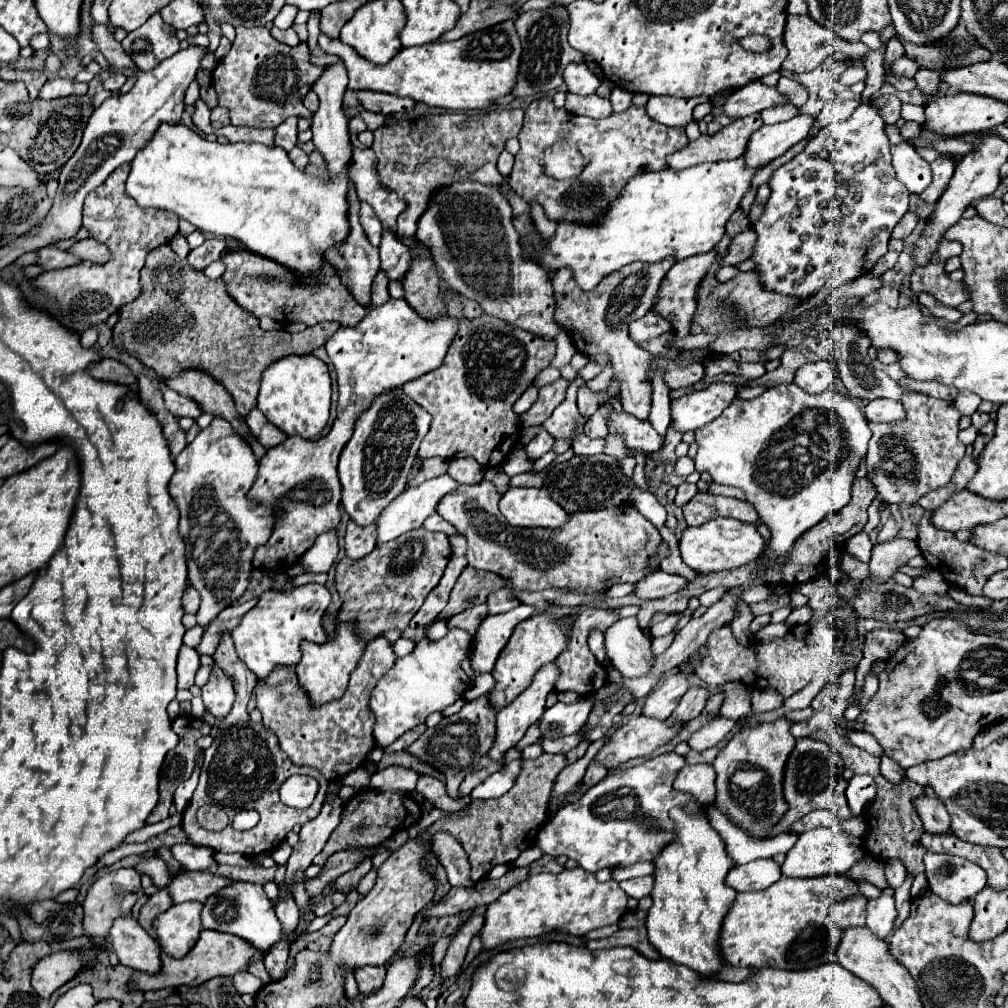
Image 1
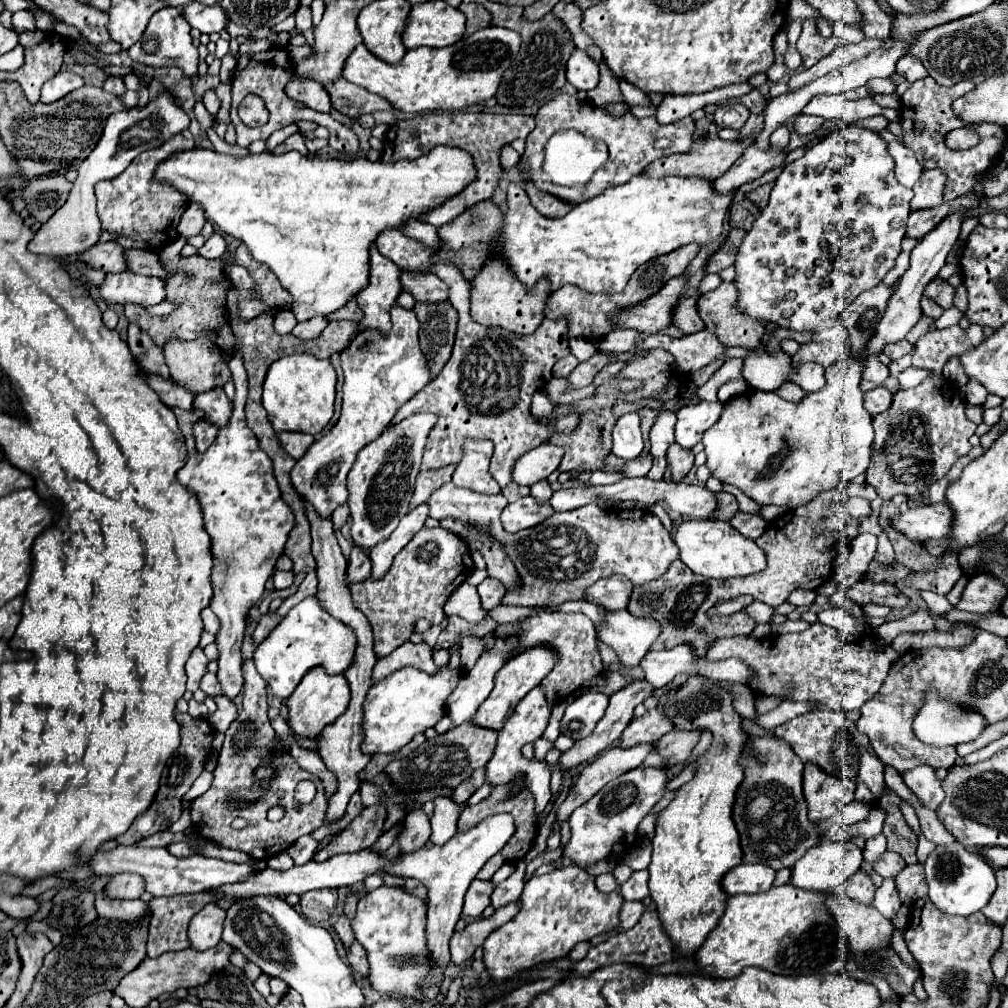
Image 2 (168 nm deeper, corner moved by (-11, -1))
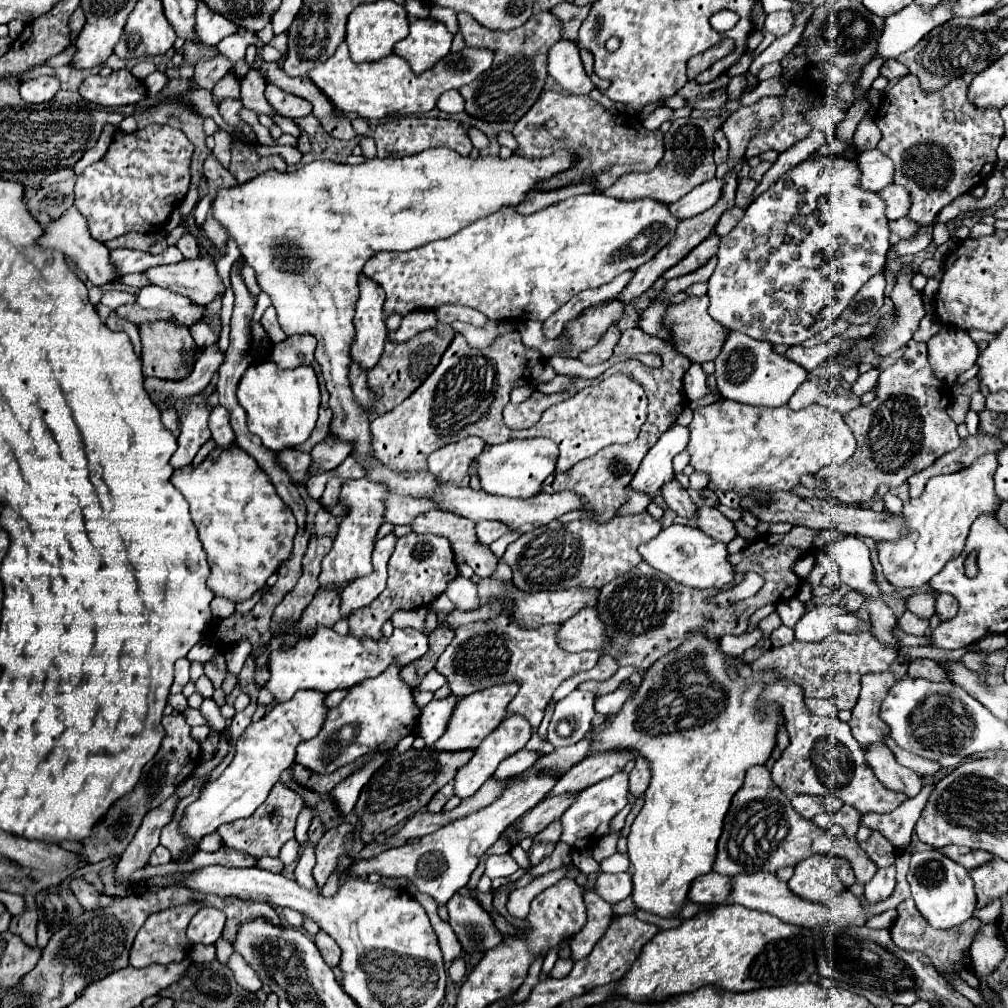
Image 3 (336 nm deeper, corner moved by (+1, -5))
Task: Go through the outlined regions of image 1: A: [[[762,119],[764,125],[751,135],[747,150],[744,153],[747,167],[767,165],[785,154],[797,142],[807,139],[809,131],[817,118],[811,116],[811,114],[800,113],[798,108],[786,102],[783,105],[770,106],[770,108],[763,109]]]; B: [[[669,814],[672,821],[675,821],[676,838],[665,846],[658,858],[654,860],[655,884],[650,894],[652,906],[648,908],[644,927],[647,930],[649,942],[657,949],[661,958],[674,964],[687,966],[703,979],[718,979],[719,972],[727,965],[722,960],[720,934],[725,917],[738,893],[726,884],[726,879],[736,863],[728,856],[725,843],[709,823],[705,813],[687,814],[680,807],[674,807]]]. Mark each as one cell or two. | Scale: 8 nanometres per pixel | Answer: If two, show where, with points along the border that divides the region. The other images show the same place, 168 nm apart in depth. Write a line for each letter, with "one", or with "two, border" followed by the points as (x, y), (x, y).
A: two, border (800, 113), (796, 113), (785, 121), (764, 125)
B: one

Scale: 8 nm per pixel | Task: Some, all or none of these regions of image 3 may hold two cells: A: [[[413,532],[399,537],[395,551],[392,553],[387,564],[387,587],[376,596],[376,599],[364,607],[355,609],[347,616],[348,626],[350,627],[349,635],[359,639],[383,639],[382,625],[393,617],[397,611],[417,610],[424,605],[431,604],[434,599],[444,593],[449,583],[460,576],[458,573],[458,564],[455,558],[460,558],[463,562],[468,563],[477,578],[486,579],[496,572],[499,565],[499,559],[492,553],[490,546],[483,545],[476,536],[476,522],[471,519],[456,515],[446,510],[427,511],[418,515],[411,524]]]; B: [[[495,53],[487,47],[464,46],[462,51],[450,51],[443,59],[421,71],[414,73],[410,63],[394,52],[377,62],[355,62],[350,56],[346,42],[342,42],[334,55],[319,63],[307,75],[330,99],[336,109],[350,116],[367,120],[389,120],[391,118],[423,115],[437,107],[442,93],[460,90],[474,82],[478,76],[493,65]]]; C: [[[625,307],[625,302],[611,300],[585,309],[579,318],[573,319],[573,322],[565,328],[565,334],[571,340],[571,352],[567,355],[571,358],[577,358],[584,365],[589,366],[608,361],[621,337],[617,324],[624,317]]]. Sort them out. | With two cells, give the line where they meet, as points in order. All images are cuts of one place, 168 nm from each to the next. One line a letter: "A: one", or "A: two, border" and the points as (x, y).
A: two, border (413, 532), (443, 536), (451, 546), (455, 557)
B: one
C: two, border (616, 324), (614, 323), (593, 345), (585, 348), (577, 357)

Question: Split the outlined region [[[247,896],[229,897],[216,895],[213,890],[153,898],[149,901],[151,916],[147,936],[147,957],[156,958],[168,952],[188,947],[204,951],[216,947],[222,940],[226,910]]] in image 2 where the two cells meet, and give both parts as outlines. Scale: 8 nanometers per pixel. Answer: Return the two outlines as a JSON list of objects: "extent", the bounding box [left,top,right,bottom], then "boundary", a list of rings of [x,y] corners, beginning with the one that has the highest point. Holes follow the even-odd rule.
[{"extent":[147,890,247,958],"boundary":[[[209,890],[151,899],[148,908],[151,910],[151,916],[149,919],[149,936],[147,936],[147,957],[156,958],[168,952],[180,951],[191,947],[187,927],[189,927],[192,917],[197,915],[203,907],[208,906],[209,903],[227,910],[232,905],[235,905],[236,902],[241,902],[247,898],[247,896],[220,896],[216,895],[215,891]]]},{"extent":[187,903,226,951],"boundary":[[[209,903],[194,915],[187,927],[187,935],[192,948],[204,951],[216,947],[222,940],[226,910]]]}]

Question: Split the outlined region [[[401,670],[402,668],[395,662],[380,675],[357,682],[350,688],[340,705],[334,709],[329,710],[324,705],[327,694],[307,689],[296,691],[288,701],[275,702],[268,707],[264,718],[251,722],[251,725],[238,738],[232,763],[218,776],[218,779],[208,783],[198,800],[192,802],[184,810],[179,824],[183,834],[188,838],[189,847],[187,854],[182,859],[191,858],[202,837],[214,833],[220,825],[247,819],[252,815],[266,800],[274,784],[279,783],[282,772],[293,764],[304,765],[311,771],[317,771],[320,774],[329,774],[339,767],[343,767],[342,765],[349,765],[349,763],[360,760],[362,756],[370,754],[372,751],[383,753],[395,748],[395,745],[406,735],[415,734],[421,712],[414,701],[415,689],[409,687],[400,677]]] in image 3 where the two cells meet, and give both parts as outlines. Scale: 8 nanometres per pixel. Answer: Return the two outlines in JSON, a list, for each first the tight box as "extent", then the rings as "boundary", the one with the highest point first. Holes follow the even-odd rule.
[{"extent":[295,662,421,774],"boundary":[[[395,662],[380,675],[352,686],[340,705],[328,711],[320,733],[298,745],[295,764],[329,774],[372,751],[383,753],[395,748],[406,735],[415,734],[421,712],[414,701],[415,689],[400,677],[401,670]]]},{"extent":[179,690,329,860],"boundary":[[[298,690],[290,700],[273,703],[263,719],[251,722],[246,731],[243,731],[236,743],[232,763],[218,779],[208,783],[198,800],[184,810],[179,820],[180,829],[189,841],[183,860],[191,858],[202,837],[214,833],[220,825],[247,819],[260,807],[274,784],[279,783],[282,772],[295,764],[298,745],[320,733],[329,711],[324,705],[326,695],[314,690]]]}]

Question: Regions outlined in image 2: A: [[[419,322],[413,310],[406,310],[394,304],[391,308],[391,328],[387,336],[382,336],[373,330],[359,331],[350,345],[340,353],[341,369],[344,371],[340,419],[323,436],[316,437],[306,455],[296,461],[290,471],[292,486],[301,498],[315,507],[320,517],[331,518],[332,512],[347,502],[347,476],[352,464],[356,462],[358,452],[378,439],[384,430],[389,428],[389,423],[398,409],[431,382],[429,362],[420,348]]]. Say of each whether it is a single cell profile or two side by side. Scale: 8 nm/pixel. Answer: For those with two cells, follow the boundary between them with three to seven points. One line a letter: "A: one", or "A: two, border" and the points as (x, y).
A: one

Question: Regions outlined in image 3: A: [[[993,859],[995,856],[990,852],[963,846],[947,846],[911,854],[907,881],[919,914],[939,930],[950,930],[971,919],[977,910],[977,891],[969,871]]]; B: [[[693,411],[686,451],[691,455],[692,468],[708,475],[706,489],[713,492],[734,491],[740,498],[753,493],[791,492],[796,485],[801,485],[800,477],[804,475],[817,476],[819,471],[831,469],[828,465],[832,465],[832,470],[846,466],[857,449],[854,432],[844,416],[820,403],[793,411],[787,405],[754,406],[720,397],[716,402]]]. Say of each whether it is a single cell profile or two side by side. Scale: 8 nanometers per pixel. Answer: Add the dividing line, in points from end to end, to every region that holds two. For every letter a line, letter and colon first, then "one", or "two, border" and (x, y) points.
A: two, border (938, 850), (959, 862), (968, 872)
B: one

